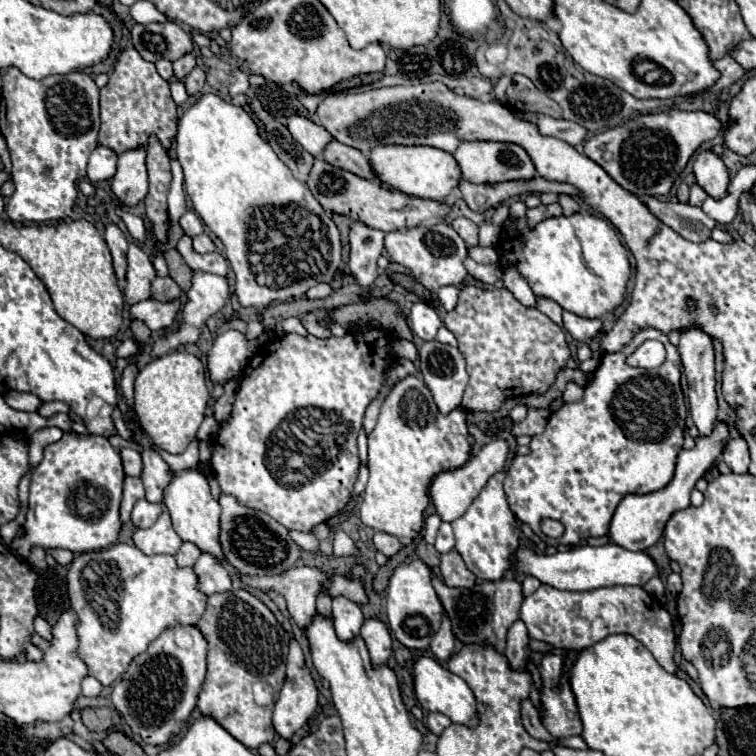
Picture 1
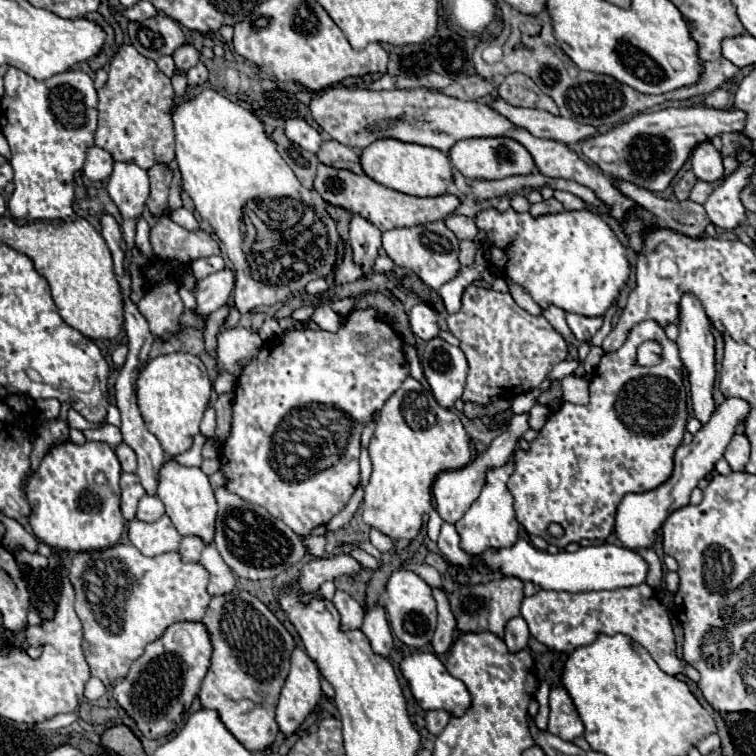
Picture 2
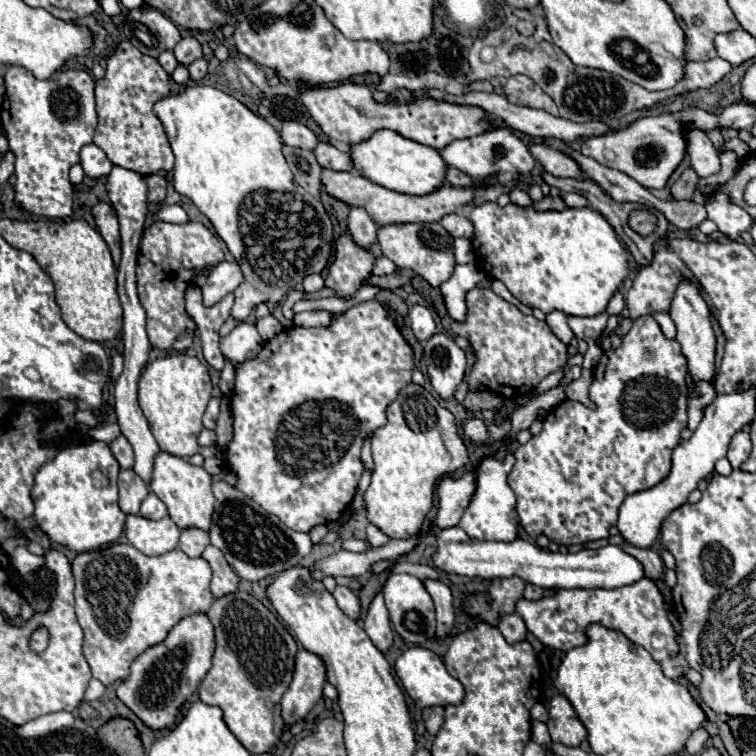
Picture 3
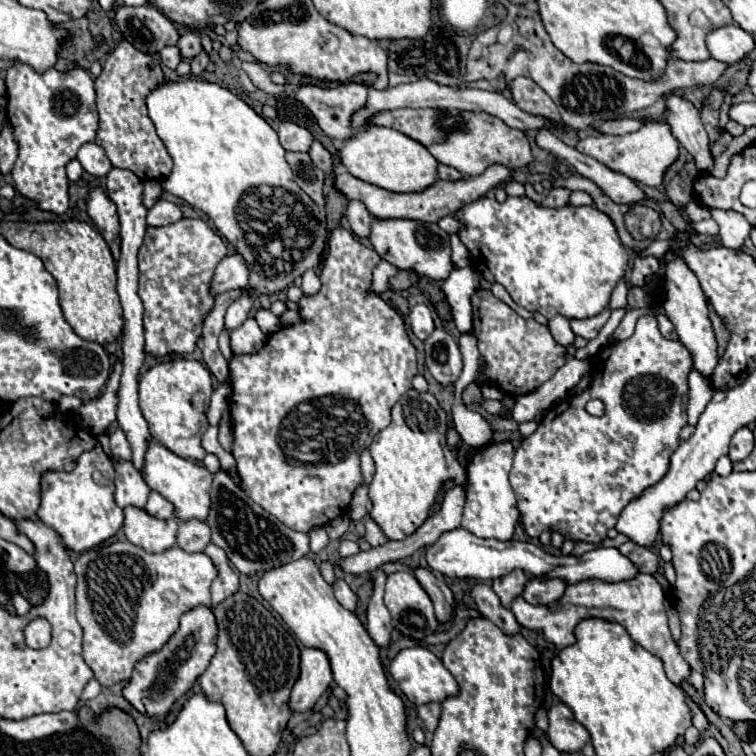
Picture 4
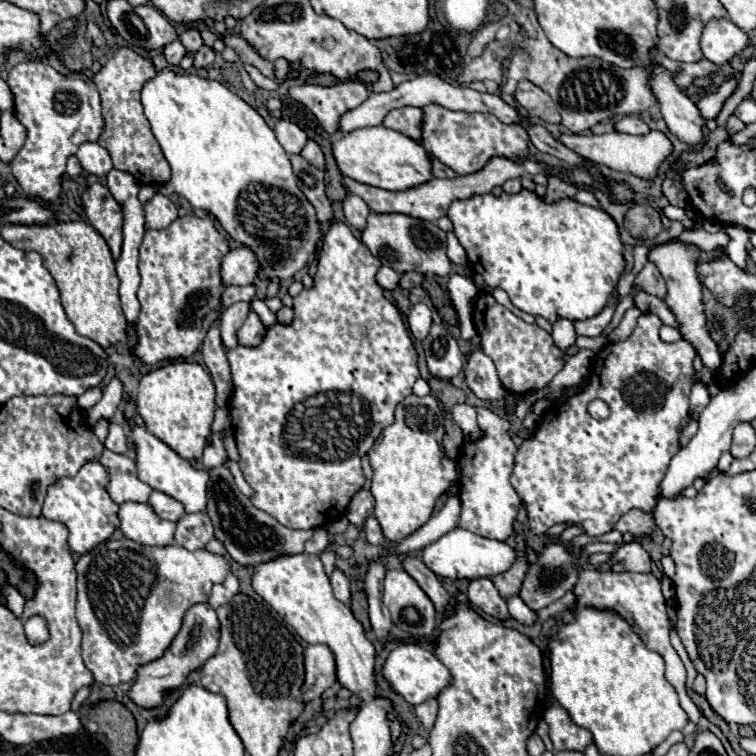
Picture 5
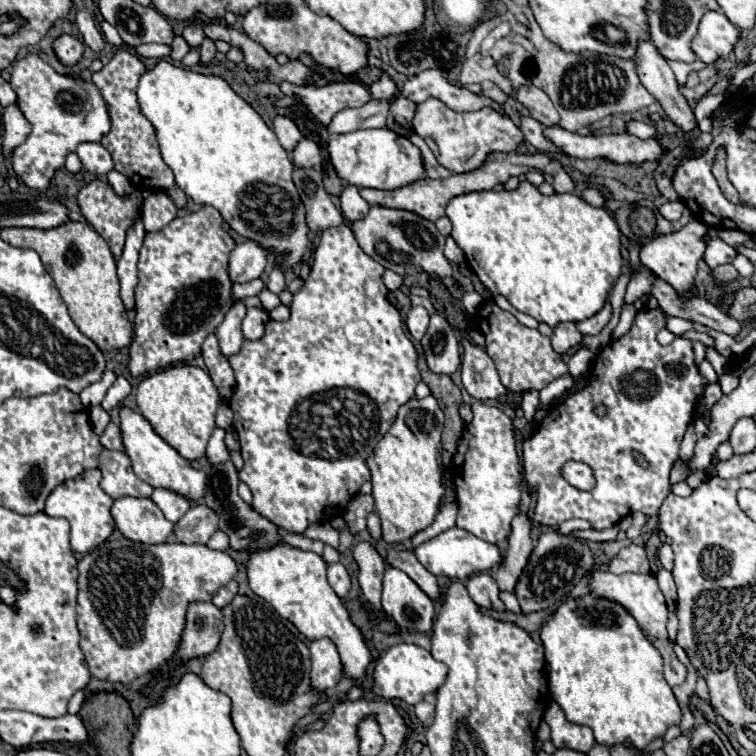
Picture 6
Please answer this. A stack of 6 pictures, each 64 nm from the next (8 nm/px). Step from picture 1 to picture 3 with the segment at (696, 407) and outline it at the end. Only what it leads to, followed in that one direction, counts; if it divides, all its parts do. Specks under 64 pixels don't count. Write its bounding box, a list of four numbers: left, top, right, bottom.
[668,278,716,382]

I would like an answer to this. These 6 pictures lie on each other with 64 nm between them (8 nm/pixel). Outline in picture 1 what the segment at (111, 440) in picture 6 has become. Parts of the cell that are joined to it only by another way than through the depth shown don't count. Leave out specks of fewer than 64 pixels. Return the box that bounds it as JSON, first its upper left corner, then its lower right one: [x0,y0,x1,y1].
[120,448,142,476]

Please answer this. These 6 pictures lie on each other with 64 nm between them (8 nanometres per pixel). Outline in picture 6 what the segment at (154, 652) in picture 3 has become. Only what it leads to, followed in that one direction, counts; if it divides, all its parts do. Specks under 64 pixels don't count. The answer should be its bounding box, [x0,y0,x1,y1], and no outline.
[172,602,222,662]

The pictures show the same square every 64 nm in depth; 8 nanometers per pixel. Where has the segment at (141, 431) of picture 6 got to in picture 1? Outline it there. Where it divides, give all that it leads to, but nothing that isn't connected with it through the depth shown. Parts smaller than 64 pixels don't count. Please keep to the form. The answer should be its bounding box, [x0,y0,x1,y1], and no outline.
[164,470,224,560]

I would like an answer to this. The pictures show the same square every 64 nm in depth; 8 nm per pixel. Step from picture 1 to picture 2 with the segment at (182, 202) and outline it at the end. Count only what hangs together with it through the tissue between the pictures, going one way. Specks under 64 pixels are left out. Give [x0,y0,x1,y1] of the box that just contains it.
[168,172,182,210]

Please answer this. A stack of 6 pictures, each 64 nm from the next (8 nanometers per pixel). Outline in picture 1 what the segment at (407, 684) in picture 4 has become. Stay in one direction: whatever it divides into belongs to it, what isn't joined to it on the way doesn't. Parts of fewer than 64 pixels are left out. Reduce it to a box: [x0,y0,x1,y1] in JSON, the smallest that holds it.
[412,656,478,726]

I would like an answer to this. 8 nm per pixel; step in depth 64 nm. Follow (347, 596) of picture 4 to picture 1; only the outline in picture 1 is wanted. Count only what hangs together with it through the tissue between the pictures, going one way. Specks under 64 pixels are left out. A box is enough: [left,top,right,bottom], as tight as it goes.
[332,596,364,640]

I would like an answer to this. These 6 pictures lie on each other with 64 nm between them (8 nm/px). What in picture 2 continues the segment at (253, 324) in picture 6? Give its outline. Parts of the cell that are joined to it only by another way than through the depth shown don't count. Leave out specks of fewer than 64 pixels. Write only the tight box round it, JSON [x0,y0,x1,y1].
[218,328,264,376]

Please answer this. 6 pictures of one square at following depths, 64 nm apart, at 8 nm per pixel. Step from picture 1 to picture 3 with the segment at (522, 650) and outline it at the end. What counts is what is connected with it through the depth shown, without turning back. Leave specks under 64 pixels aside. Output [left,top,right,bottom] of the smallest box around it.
[498,612,526,644]

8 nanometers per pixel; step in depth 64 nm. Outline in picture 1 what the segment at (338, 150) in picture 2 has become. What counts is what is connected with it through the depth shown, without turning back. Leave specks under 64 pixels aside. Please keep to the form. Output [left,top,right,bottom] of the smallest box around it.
[322,140,374,180]

